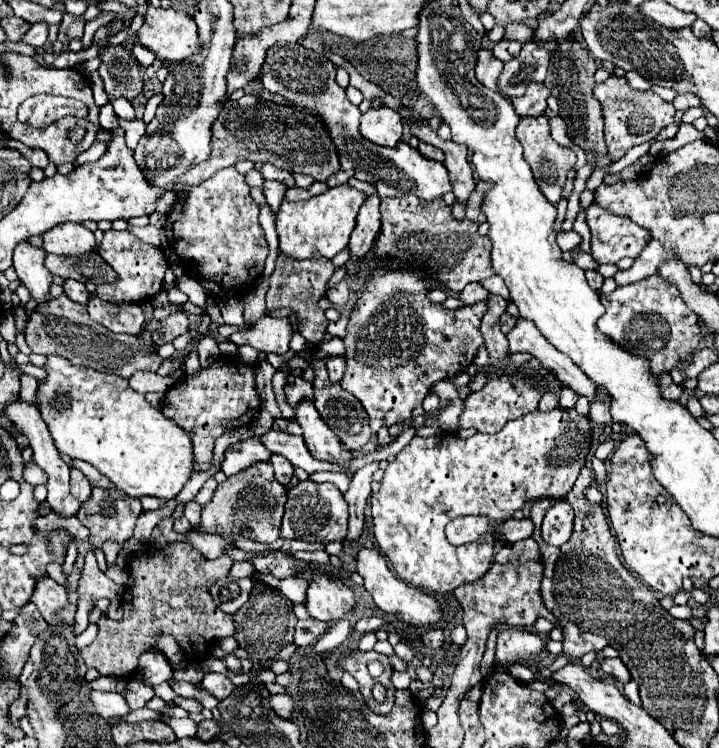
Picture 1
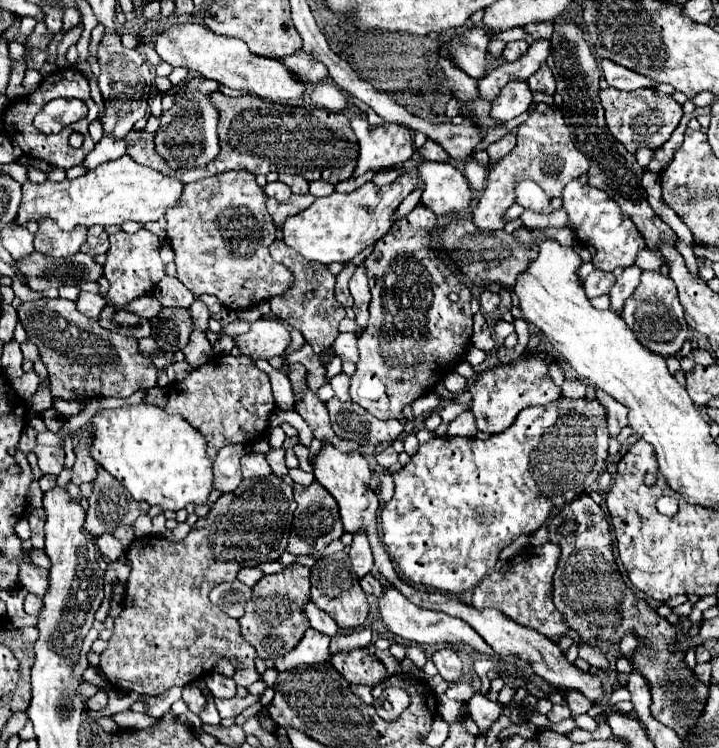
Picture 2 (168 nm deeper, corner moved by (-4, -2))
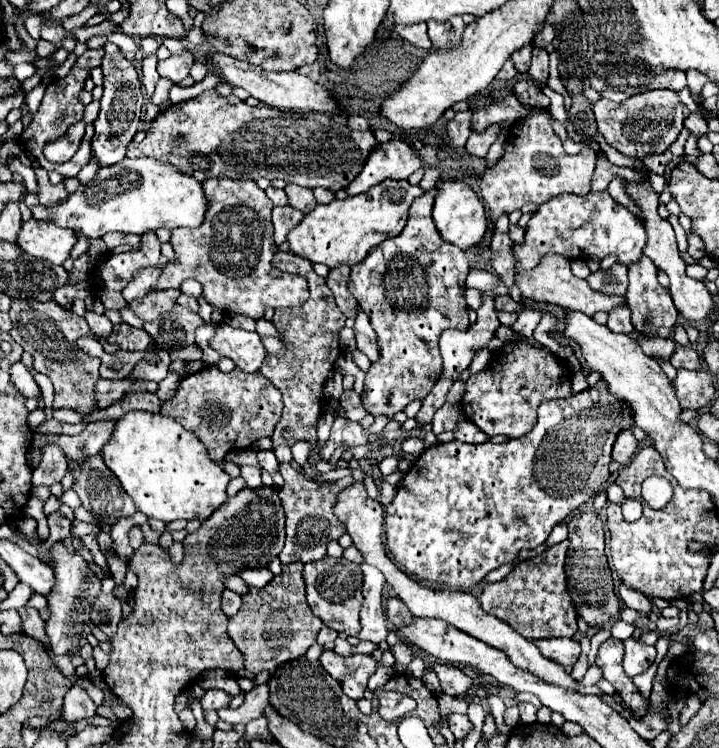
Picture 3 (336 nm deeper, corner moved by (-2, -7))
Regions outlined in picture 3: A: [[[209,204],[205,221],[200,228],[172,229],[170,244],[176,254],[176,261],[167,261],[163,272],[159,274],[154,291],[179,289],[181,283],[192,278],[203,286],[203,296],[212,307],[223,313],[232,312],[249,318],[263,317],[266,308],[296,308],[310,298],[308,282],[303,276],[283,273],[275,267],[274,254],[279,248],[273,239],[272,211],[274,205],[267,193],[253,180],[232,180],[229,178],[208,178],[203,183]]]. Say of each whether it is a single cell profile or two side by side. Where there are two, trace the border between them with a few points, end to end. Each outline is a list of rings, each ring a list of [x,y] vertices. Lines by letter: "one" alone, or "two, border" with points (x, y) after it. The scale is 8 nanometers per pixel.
A: one

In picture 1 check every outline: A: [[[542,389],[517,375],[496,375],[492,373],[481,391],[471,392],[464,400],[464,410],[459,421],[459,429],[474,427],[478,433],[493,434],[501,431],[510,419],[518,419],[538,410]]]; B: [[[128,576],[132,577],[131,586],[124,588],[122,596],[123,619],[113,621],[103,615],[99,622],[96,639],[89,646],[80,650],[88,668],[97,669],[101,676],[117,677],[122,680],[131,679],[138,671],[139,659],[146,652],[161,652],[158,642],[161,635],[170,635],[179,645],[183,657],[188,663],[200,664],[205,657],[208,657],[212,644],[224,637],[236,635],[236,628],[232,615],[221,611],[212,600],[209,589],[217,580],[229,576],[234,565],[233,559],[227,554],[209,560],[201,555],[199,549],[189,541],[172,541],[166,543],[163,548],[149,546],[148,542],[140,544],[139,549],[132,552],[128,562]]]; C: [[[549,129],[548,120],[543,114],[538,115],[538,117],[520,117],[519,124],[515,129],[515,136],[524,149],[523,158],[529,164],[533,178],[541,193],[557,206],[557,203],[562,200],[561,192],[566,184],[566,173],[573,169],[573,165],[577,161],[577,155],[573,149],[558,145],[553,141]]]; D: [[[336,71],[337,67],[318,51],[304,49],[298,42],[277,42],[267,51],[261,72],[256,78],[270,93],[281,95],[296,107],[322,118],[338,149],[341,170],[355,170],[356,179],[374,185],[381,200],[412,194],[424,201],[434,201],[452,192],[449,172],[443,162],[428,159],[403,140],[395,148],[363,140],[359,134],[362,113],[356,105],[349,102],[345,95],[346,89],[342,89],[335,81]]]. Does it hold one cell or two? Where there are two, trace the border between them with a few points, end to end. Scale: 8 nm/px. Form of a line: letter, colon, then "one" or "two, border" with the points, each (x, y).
A: one
B: one
C: one
D: one

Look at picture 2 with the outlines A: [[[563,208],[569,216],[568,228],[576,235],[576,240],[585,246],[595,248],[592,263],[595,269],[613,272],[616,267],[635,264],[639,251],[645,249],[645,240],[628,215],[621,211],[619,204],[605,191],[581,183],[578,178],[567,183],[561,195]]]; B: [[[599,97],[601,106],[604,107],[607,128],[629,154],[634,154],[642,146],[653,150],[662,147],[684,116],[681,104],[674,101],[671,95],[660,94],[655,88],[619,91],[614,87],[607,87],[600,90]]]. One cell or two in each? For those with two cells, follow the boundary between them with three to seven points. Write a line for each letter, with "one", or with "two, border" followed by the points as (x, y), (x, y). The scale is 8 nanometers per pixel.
A: one
B: one

